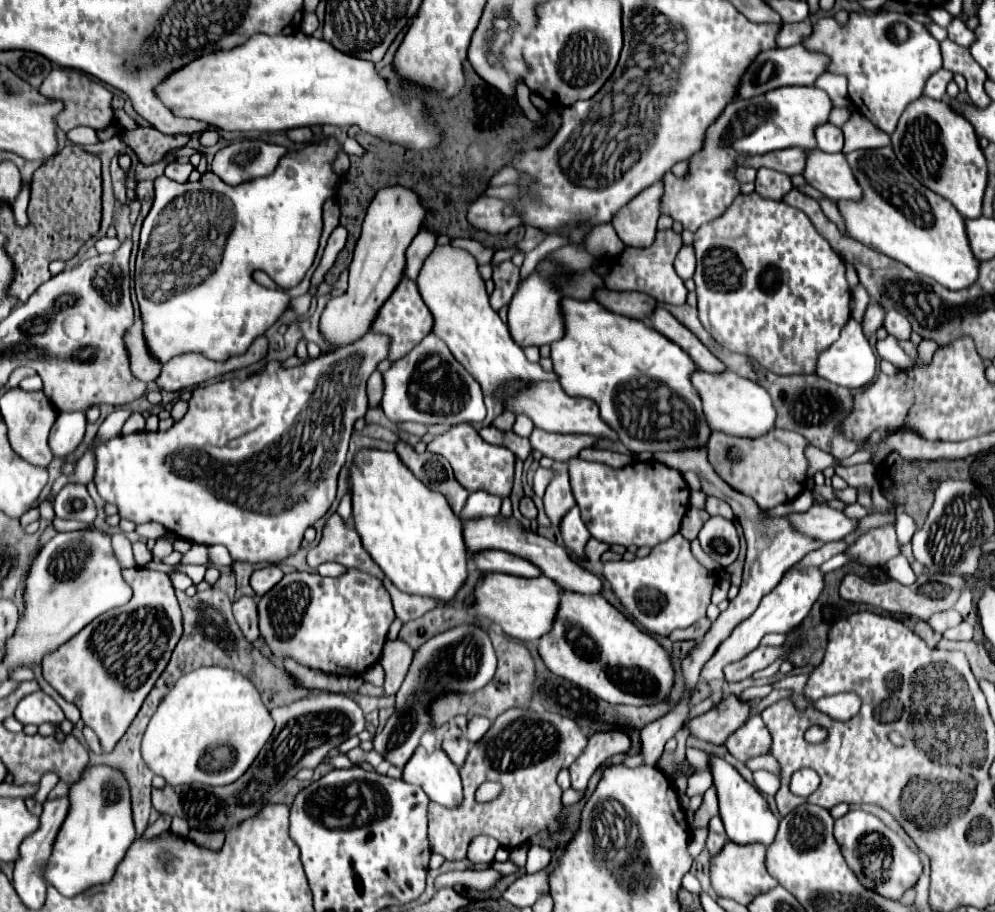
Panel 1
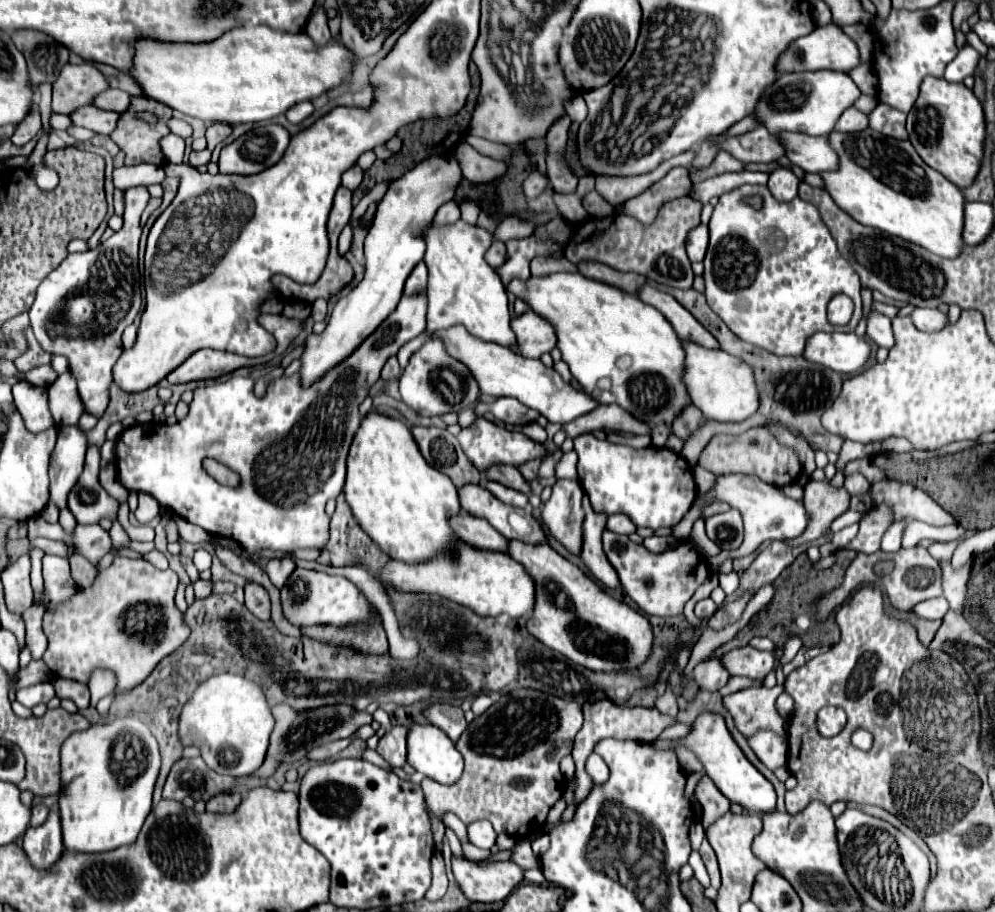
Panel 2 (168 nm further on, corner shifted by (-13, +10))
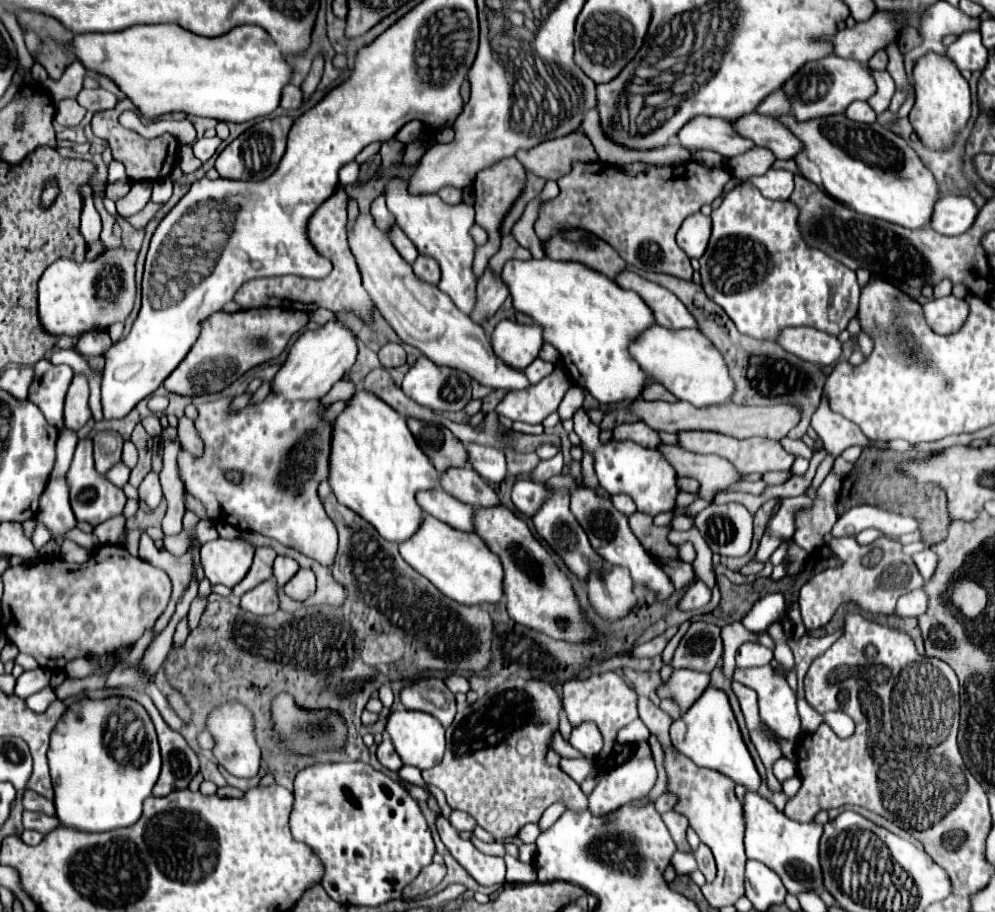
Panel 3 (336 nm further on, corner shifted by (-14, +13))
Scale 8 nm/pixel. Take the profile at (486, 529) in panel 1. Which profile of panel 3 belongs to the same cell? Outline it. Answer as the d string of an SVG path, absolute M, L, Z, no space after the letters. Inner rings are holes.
M470 466L444 472L442 474L442 490L446 490L450 496L454 496L460 502L470 504L470 506L478 506L478 508L502 506L496 492Z

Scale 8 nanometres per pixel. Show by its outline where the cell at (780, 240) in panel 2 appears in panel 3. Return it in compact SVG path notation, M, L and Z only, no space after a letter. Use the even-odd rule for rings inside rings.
M750 180L732 188L722 204L712 210L712 238L700 258L700 274L708 298L724 308L742 334L758 340L776 342L788 326L814 326L830 334L840 334L858 312L860 286L856 272L804 242L798 206L794 202L768 200Z

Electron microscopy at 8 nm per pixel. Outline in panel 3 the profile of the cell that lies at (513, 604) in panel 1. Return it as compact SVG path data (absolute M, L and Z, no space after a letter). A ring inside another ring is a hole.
M426 514L422 530L410 538L410 544L400 546L400 556L424 578L428 578L448 598L476 606L498 604L504 598L504 568L500 558L486 546L478 534L466 534L430 518Z

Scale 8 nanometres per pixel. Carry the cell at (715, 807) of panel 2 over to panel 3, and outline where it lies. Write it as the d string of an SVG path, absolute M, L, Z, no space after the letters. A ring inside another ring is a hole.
M640 696L638 710L640 710L640 718L648 726L650 734L654 734L664 748L672 748L670 736L668 736L668 730L670 730L672 722L674 722L672 716L666 714L664 710L660 710L658 706L654 706L646 696Z

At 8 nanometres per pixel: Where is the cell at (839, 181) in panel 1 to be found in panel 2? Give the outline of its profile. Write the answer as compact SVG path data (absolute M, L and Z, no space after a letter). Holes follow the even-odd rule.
M777 133L775 135L789 153L785 157L807 173L821 173L837 169L837 155L825 137L811 137L805 133Z

